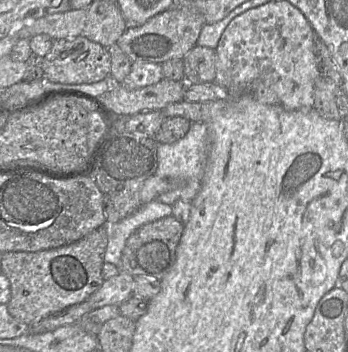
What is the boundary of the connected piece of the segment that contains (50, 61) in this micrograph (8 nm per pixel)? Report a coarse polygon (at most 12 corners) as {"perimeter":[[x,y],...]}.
{"perimeter":[[84,36],[53,39],[41,59],[55,83],[111,73],[106,47]]}

